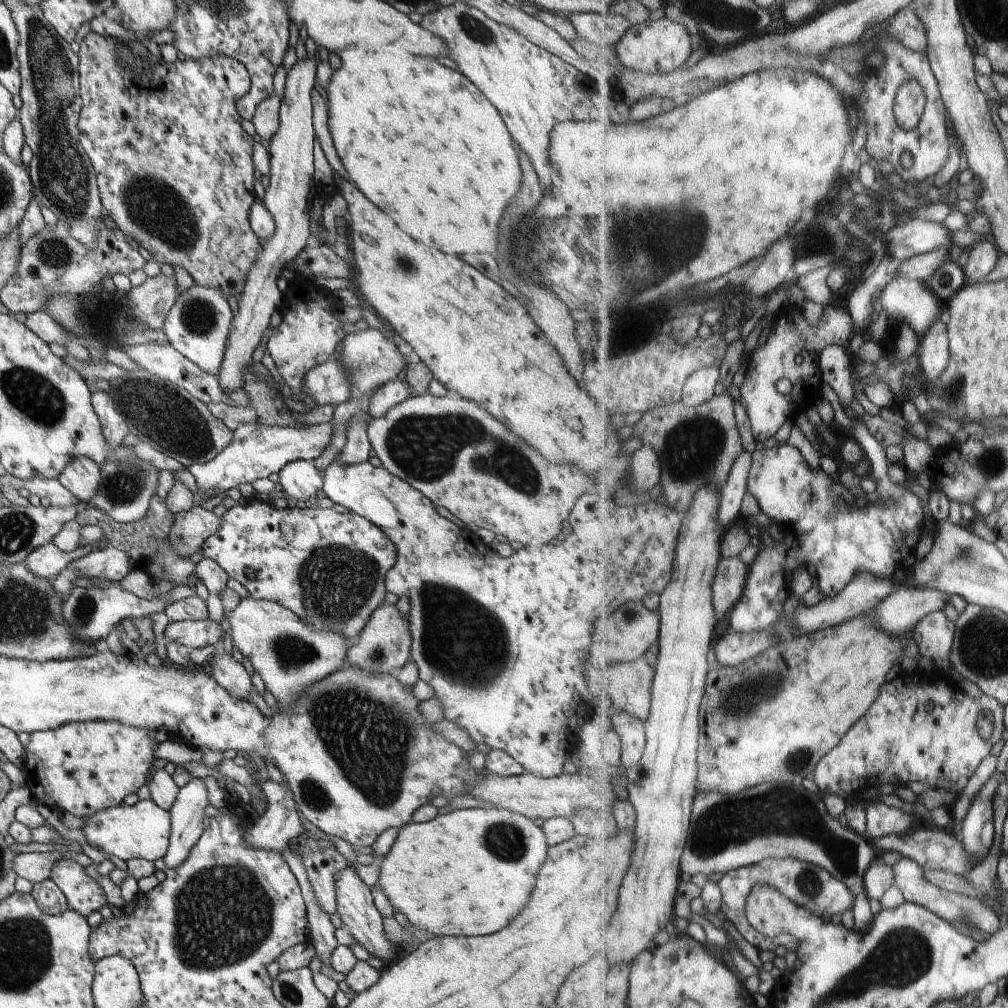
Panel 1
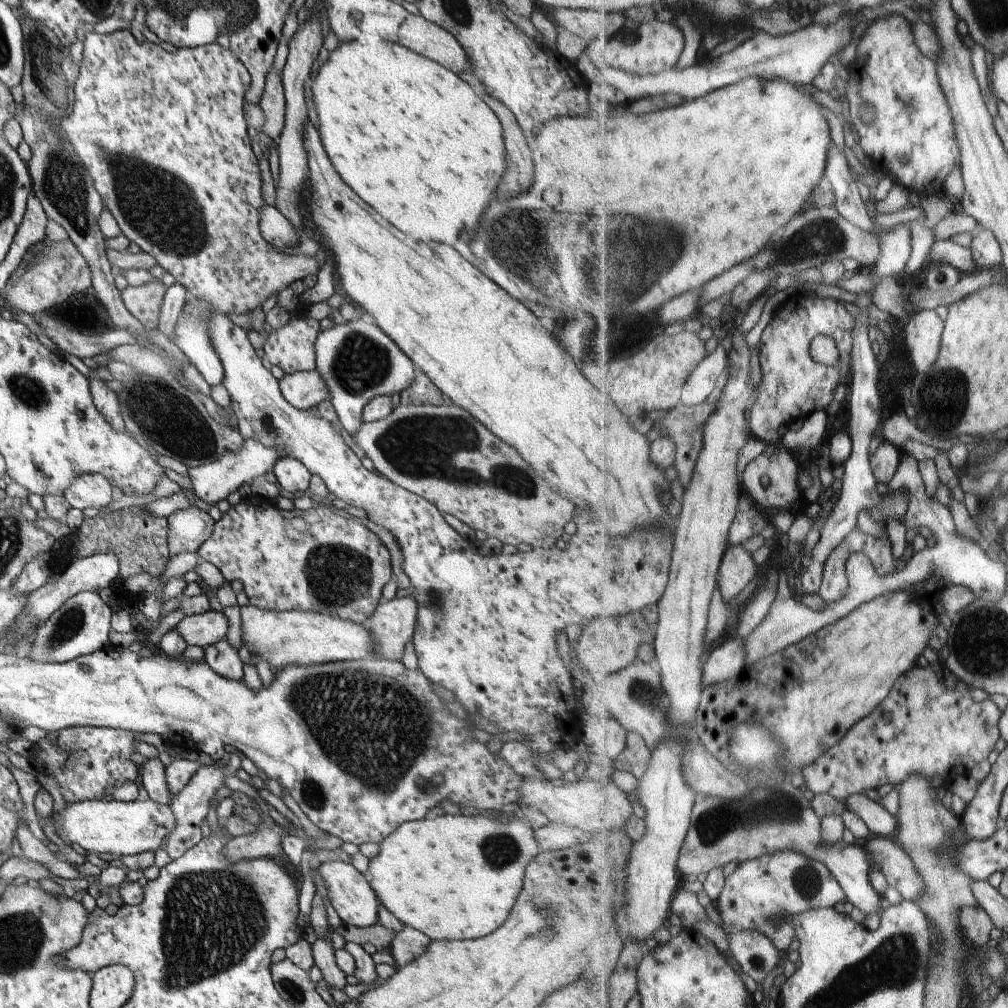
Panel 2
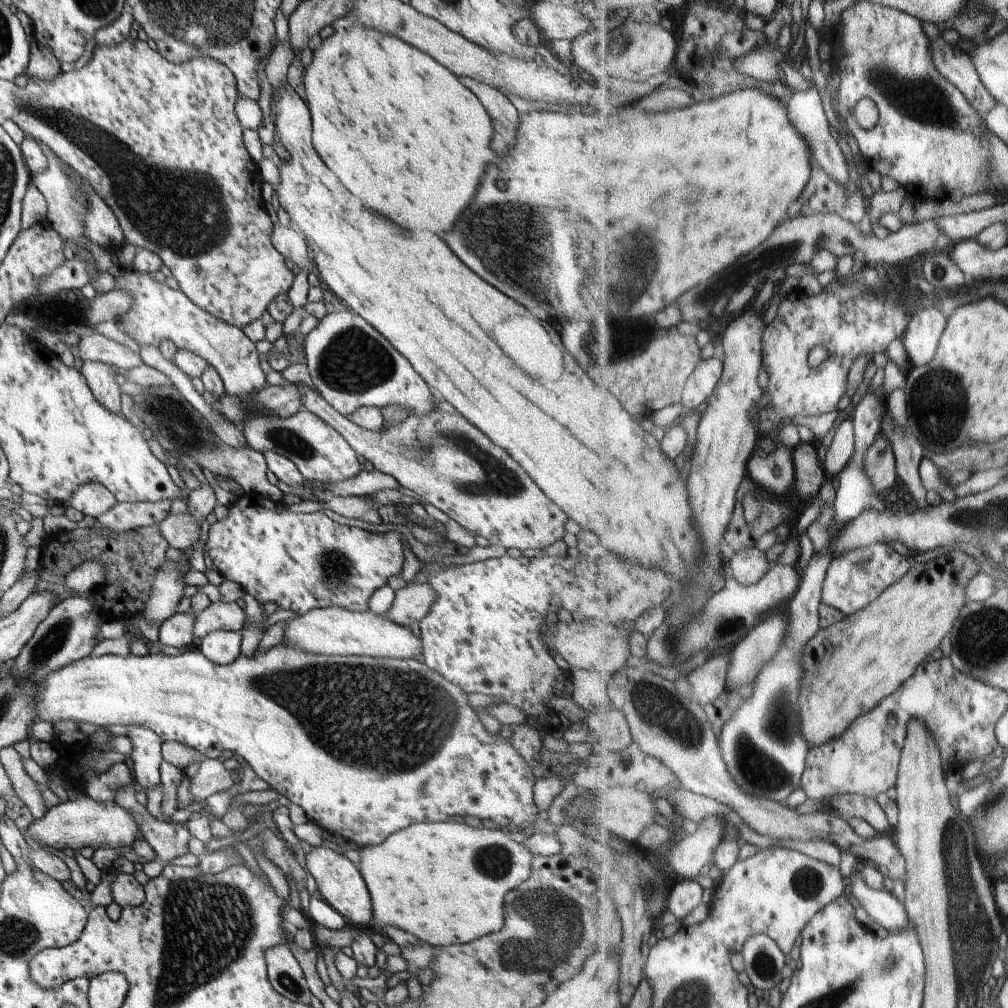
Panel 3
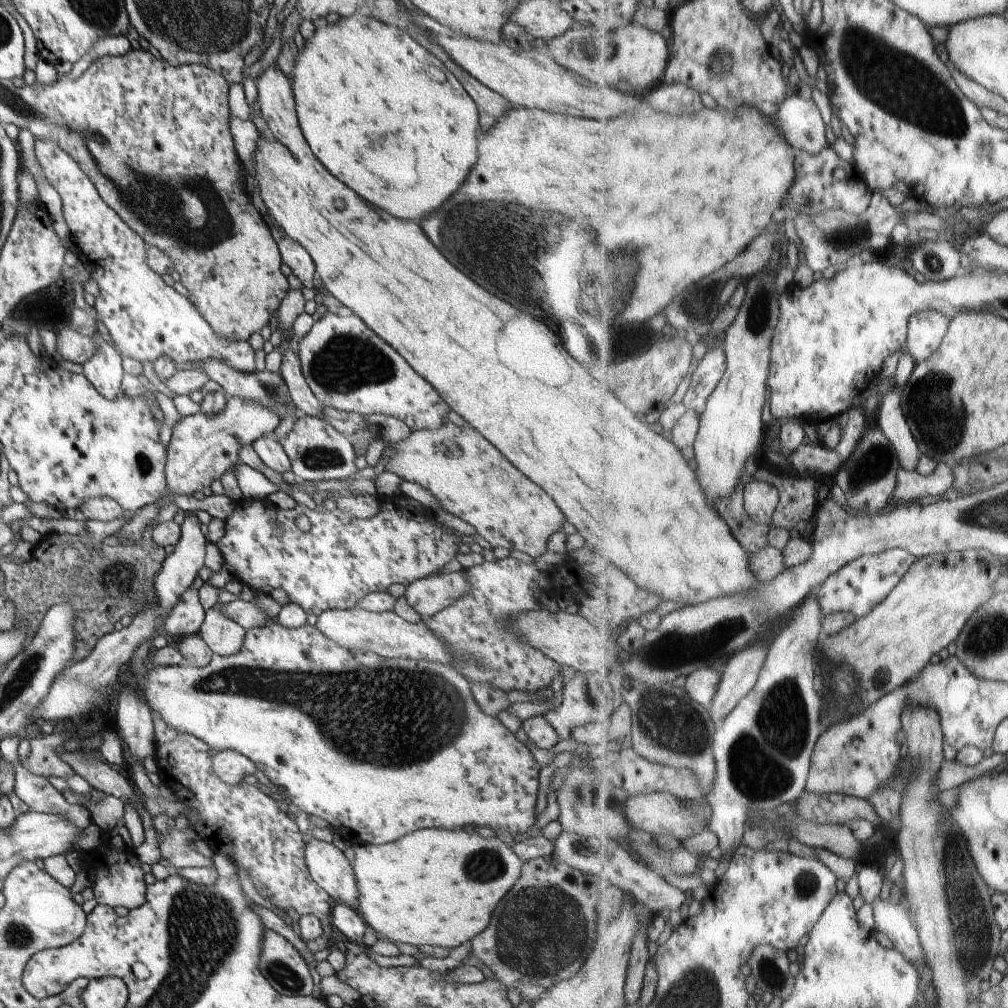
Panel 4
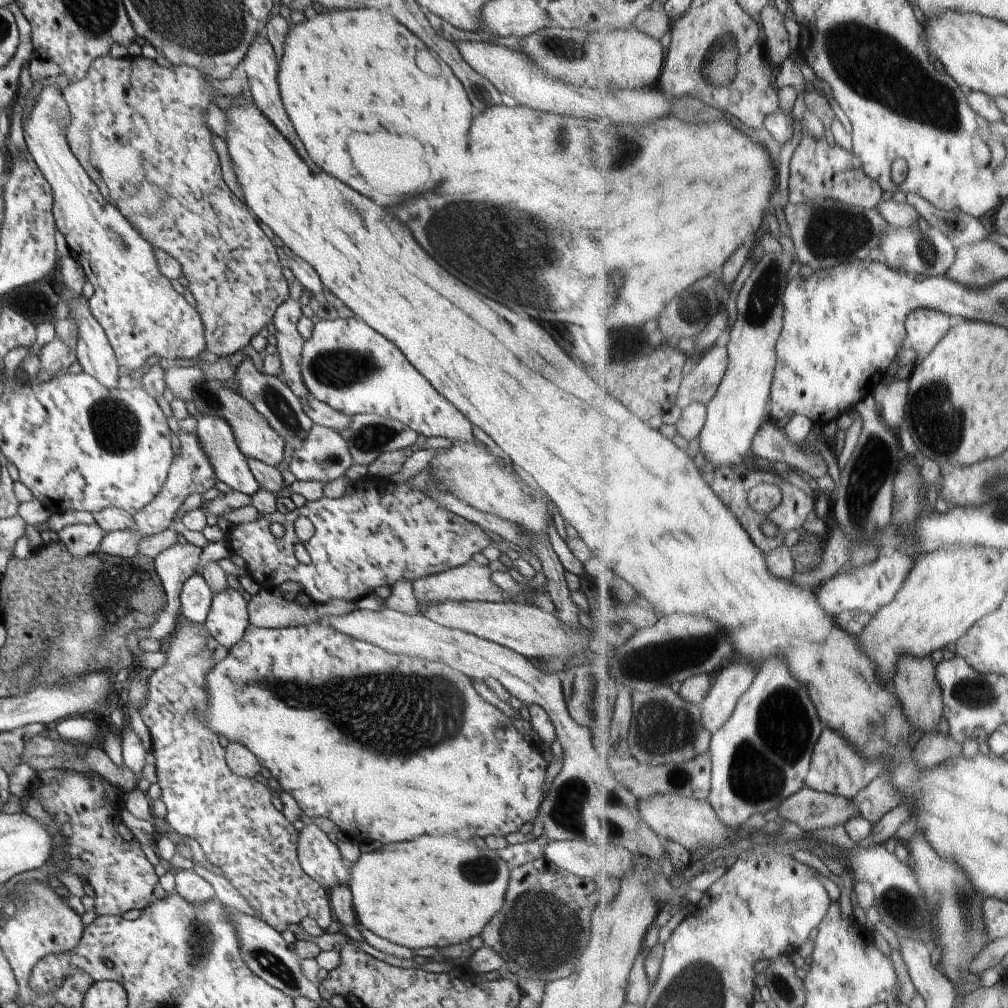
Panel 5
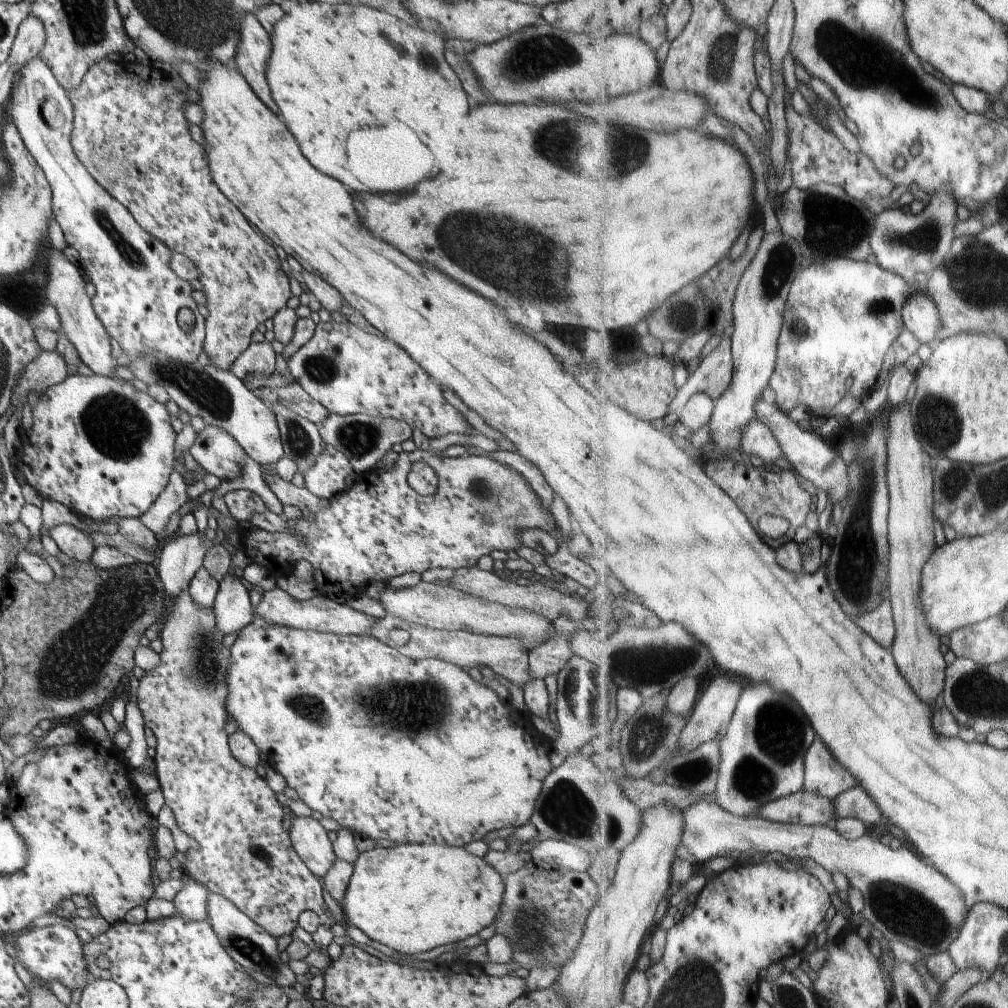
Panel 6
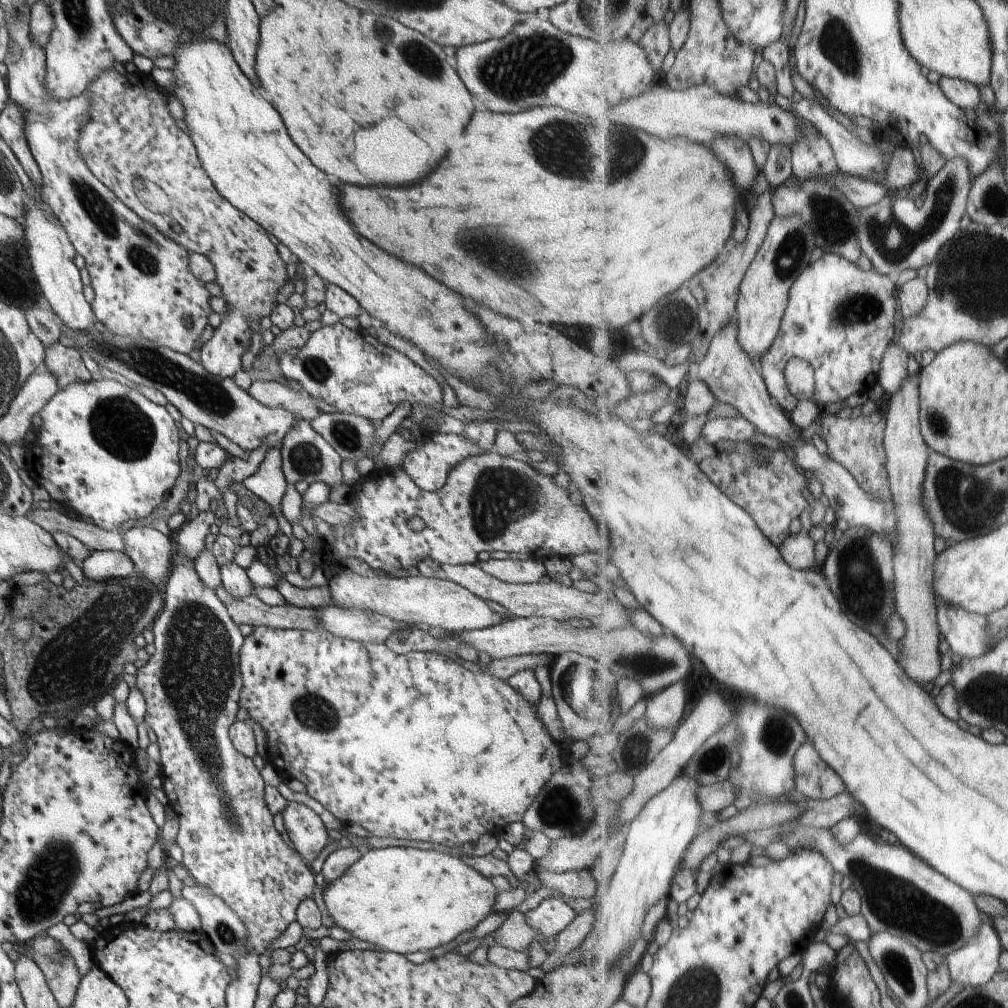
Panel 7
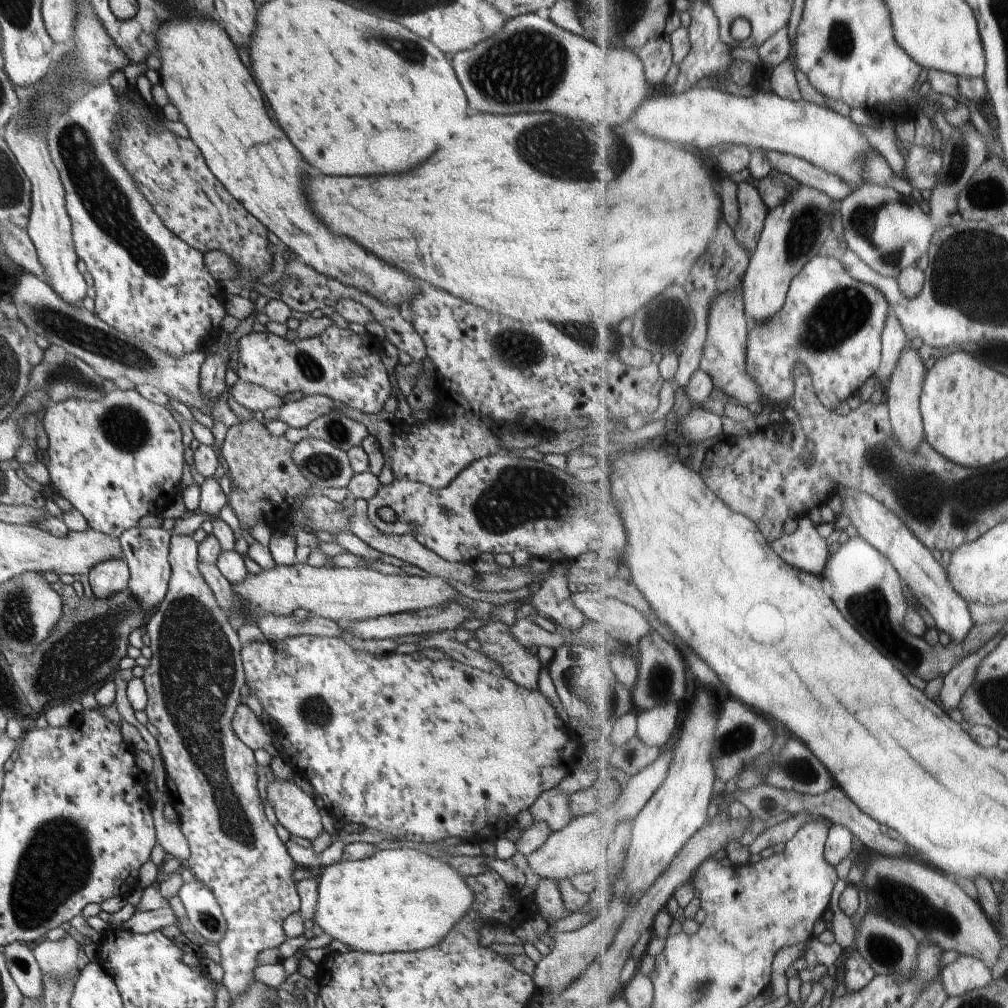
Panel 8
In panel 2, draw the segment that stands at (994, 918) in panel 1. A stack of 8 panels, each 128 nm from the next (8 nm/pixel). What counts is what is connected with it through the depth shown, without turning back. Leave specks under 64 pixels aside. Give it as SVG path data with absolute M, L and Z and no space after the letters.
M879 836L870 840L866 850L872 854L874 864L879 861L883 871L888 875L892 886L896 888L905 899L916 901L926 892L928 882L920 874L916 861L899 841L890 840L889 837Z

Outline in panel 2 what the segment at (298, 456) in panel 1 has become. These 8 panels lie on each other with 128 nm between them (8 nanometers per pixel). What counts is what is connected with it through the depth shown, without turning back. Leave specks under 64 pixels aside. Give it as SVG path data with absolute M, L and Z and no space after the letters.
M244 439L244 446L236 454L226 452L216 462L188 469L193 494L207 506L215 506L221 500L228 498L228 494L240 488L242 484L250 484L253 480L263 479L264 474L272 471L274 462L278 462L283 457L282 454L284 452L280 452L278 448L262 446L258 440Z

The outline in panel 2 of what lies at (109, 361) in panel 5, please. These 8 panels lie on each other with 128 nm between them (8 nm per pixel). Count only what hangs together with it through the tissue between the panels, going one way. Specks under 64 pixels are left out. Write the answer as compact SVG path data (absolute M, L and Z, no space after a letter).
M90 376L88 380L90 381L90 394L98 412L106 418L116 432L124 432L124 422L120 415L120 401L116 392L107 385L107 380L104 378Z

